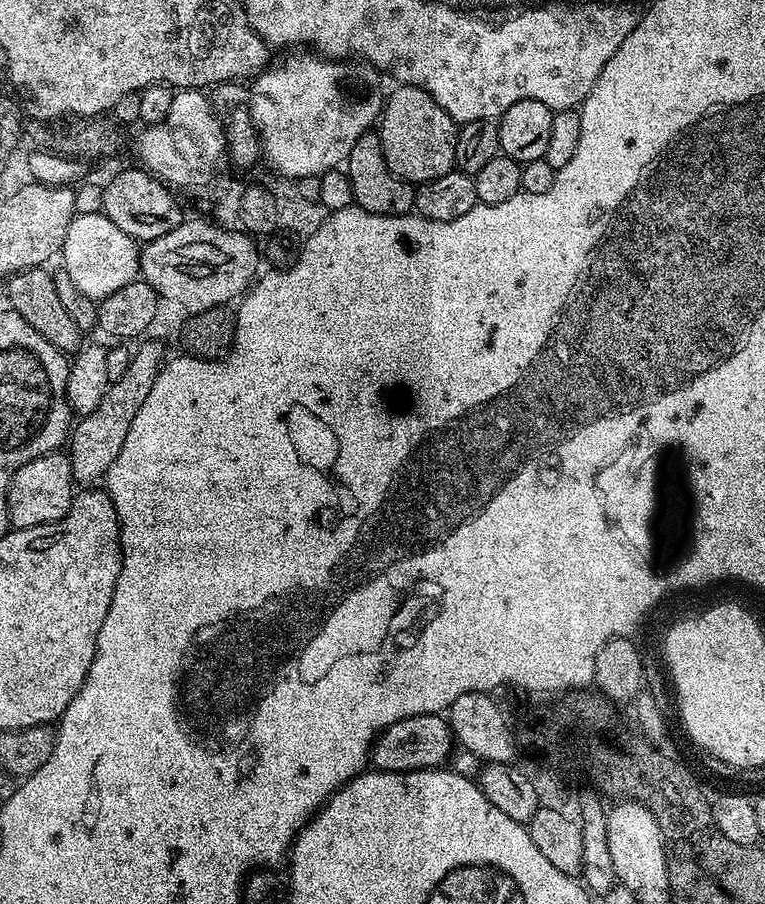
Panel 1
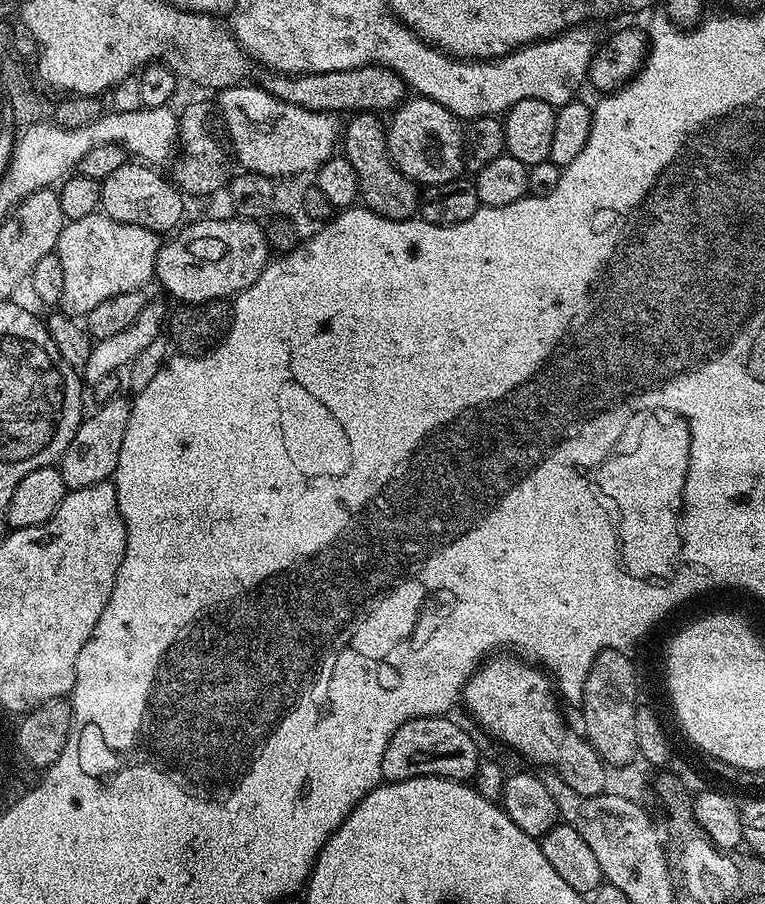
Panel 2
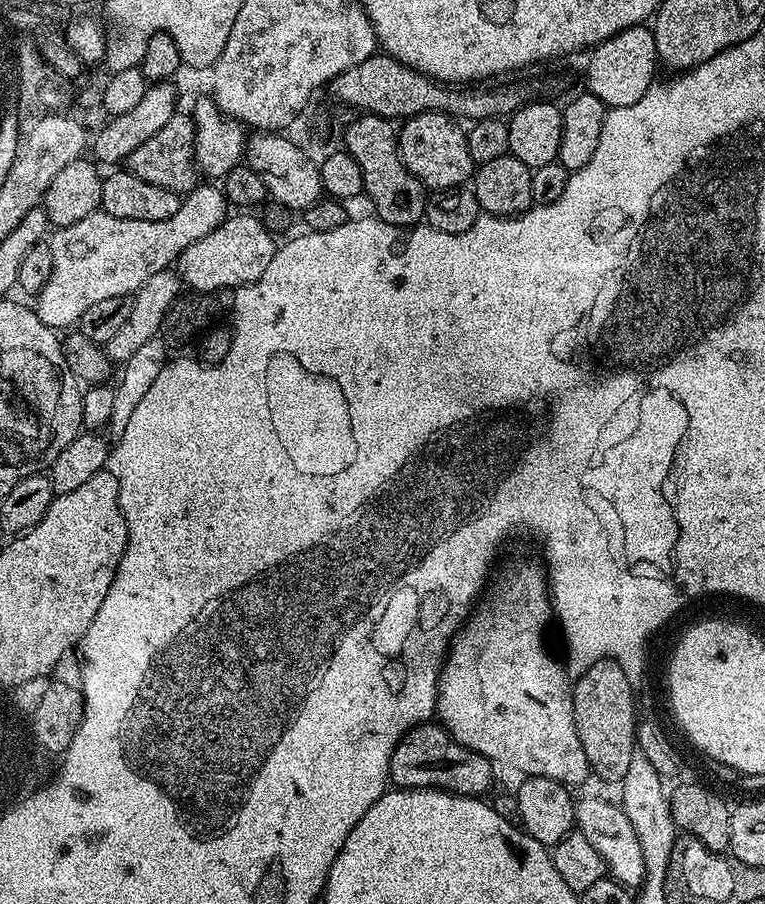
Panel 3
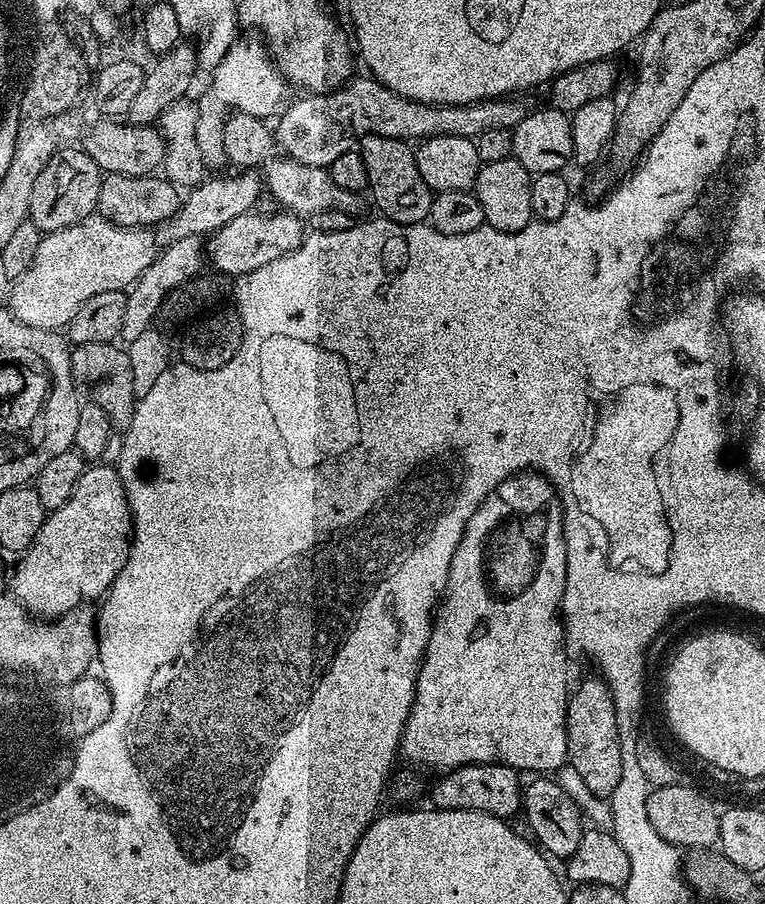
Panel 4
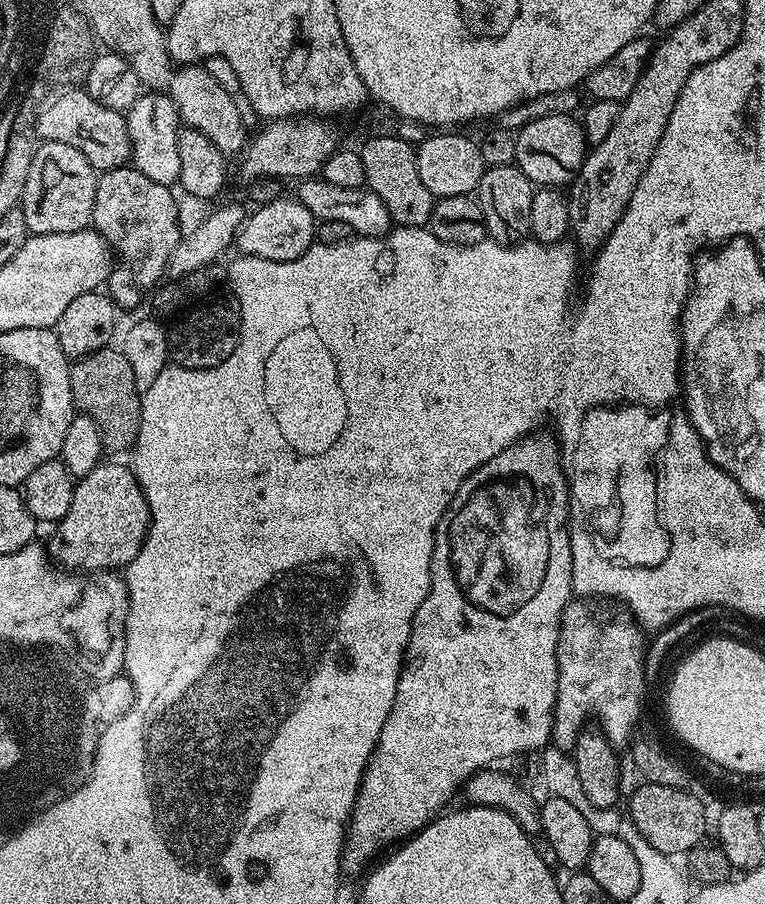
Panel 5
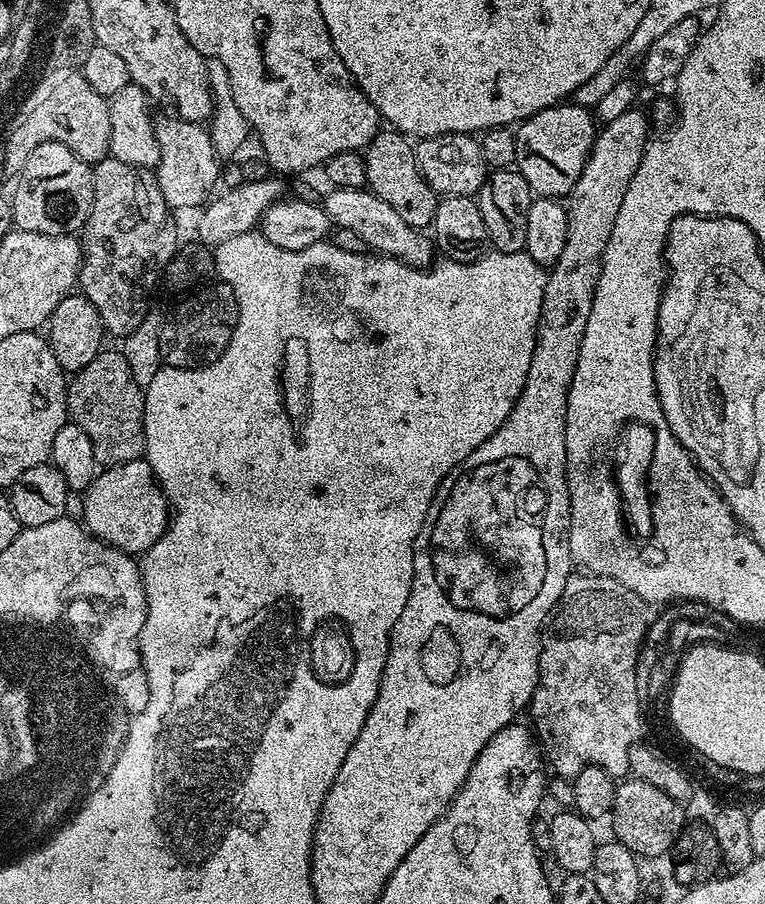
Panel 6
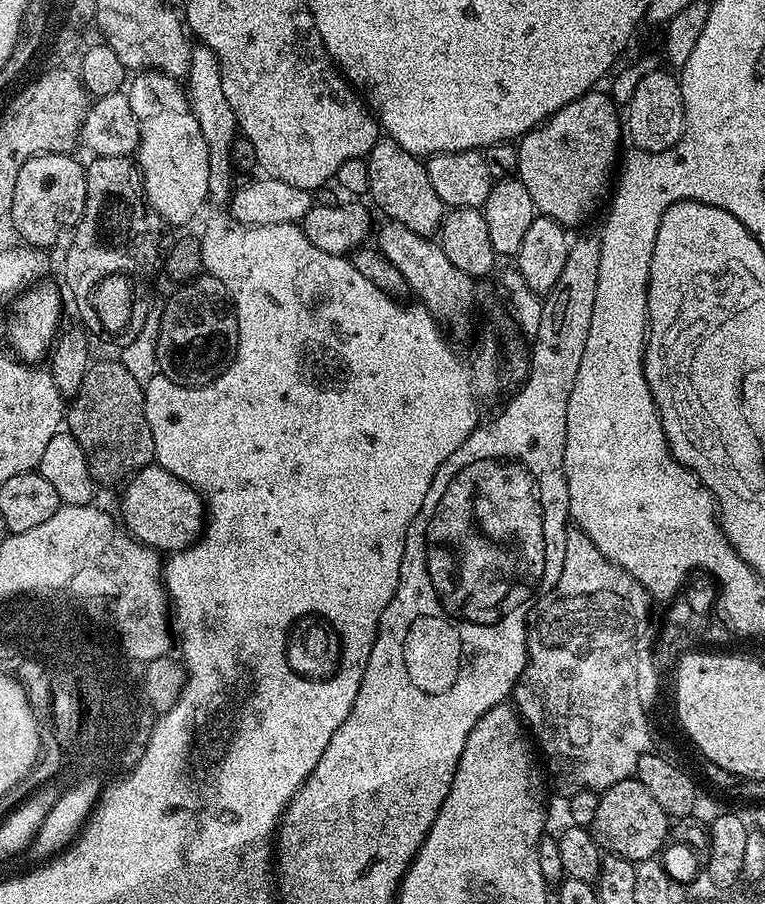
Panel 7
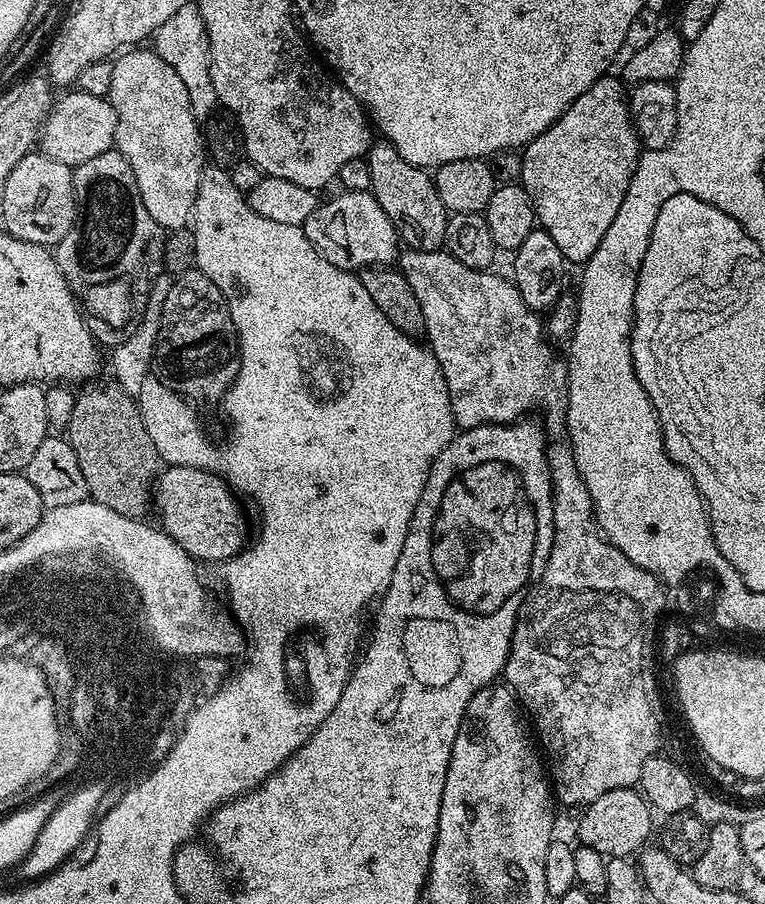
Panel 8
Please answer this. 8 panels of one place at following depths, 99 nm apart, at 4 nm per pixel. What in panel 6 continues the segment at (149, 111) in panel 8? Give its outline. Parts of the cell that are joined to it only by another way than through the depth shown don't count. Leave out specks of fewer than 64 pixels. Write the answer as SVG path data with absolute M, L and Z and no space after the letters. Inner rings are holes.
M161 119L156 126L160 162L154 169L154 181L161 188L162 197L170 209L196 207L199 209L213 195L212 187L220 176L221 161L208 136L207 127L191 124L188 120L171 119L164 121Z

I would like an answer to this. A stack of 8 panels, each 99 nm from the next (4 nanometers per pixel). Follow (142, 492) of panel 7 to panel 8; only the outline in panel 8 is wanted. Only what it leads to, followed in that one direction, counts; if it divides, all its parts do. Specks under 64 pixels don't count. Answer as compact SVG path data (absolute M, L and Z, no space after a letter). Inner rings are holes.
M190 466L165 467L154 485L154 512L156 508L160 515L159 527L197 562L223 562L245 548L250 528L248 532L236 499L237 493L223 475Z

